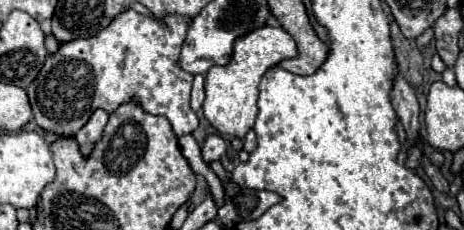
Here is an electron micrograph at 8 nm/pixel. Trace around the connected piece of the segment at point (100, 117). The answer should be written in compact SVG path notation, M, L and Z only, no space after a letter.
M95 109L93 115L89 117L89 121L77 131L75 139L79 141L81 151L83 151L85 155L89 155L89 153L91 153L91 147L101 139L101 133L103 133L103 129L105 129L105 125L107 125L107 117L109 117L107 111Z

